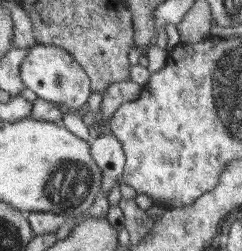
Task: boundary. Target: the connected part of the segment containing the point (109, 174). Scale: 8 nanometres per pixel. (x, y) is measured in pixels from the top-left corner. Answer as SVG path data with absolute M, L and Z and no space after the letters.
M115 134L99 136L90 144L91 155L103 171L103 193L109 193L124 172L126 155Z

